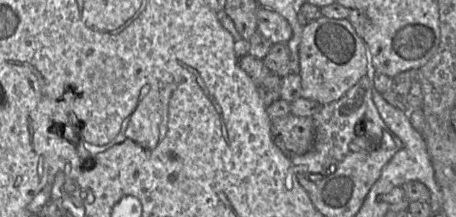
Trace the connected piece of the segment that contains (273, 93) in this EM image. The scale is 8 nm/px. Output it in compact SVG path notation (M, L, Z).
M247 54L238 58L238 65L256 84L266 106L280 99L282 78L270 71L261 59Z

